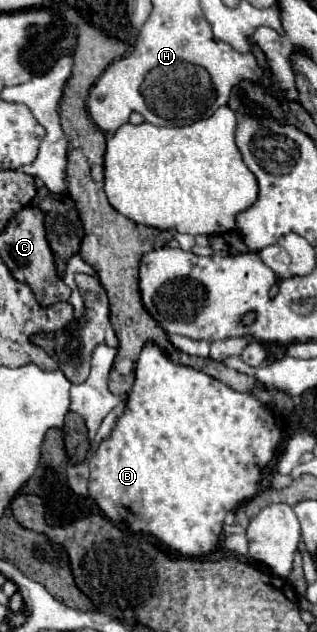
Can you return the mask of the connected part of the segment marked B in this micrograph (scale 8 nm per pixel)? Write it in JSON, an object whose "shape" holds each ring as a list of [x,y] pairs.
{"shape":[[[144,345],[138,361],[136,361],[136,381],[134,387],[128,395],[128,405],[124,415],[118,419],[112,437],[102,441],[102,445],[98,447],[98,451],[94,453],[92,461],[90,461],[90,479],[88,479],[88,491],[90,497],[98,503],[98,507],[104,511],[106,517],[110,517],[112,521],[126,521],[130,529],[134,531],[144,531],[150,533],[154,537],[158,537],[160,541],[164,541],[168,547],[176,549],[180,555],[186,557],[202,557],[208,555],[216,543],[218,537],[222,533],[224,527],[224,515],[228,511],[232,511],[234,507],[238,507],[240,503],[252,499],[252,495],[256,493],[256,487],[262,479],[262,471],[268,465],[274,447],[280,443],[280,437],[283,436],[283,429],[276,420],[278,415],[272,411],[268,411],[252,393],[238,393],[230,387],[226,387],[224,383],[220,383],[218,379],[212,379],[206,373],[200,373],[196,369],[190,367],[182,367],[182,365],[174,365],[164,353],[162,349],[158,349],[158,345]]]}

